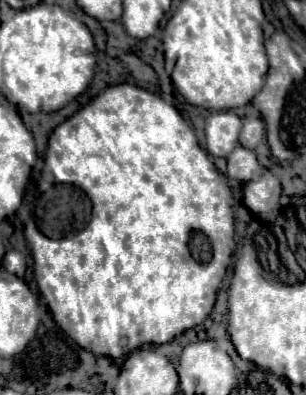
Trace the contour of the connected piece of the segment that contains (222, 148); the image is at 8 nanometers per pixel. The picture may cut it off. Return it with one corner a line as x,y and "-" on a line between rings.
216,111
206,121
206,149
214,157
226,157
236,145
242,121
232,111

